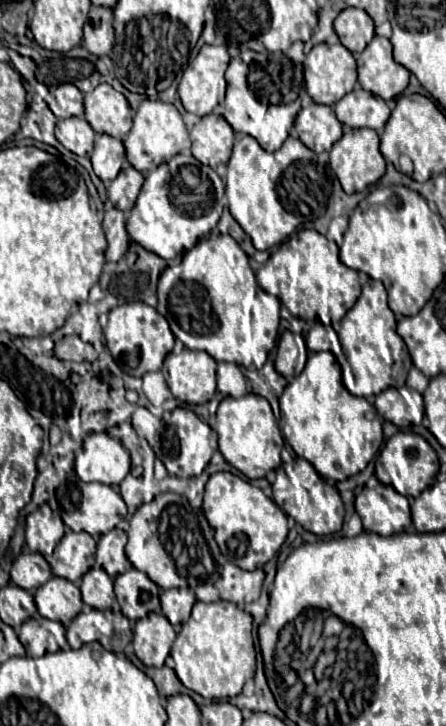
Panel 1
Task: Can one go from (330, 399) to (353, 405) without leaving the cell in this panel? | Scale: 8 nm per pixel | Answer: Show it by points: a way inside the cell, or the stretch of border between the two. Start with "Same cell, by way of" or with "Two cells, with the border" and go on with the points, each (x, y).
Same cell, by way of (341, 401)

